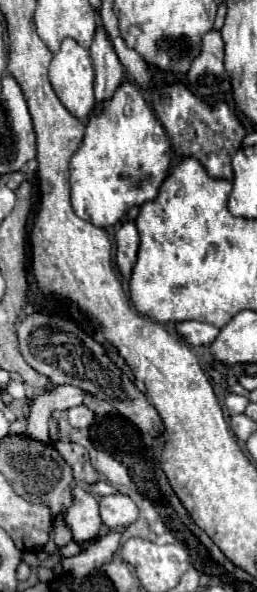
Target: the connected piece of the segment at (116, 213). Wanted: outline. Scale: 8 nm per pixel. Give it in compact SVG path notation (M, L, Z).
M121 84L115 96L103 102L101 110L93 110L87 122L81 148L71 158L71 204L75 214L99 228L109 228L115 226L133 206L141 206L147 200L153 200L167 176L167 168L171 166L169 146L171 144L163 126L153 116L139 90L131 84Z

